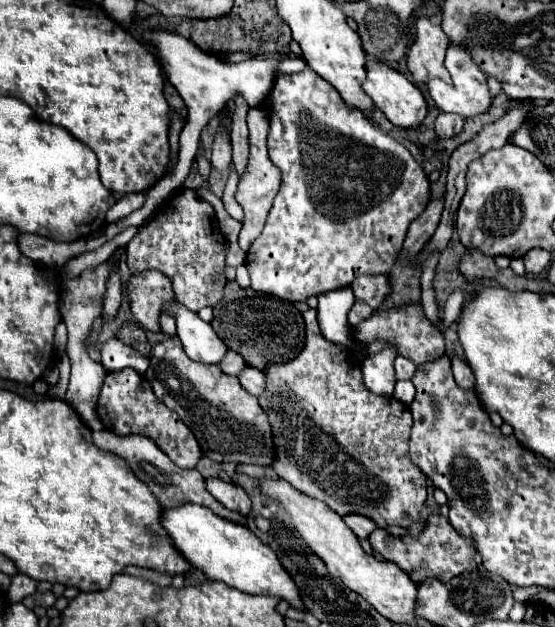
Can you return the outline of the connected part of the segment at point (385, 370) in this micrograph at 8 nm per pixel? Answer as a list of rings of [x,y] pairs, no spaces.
[[[386,347],[378,351],[376,355],[370,355],[362,361],[362,375],[364,375],[364,385],[376,393],[376,395],[392,395],[394,385],[396,385],[396,375],[394,375],[394,359],[398,351],[394,347]]]

